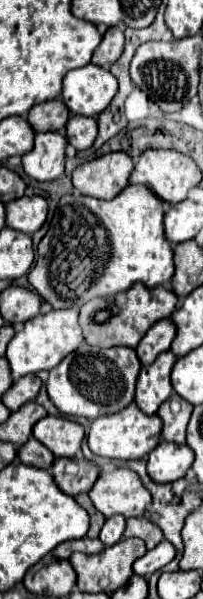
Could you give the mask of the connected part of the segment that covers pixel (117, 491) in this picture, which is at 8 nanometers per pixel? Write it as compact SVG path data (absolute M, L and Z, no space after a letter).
M130 469L102 471L88 491L88 497L104 517L116 513L124 517L142 517L152 501L150 493L144 491L144 485Z

